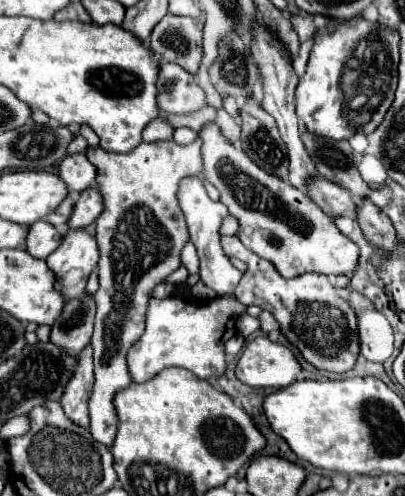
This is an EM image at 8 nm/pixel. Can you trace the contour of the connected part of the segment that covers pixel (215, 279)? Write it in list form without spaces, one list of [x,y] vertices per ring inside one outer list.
[[[186,178],[182,180],[182,186],[178,190],[178,200],[182,206],[182,212],[186,216],[186,224],[188,224],[188,232],[190,232],[190,242],[196,246],[198,250],[198,258],[200,258],[200,280],[212,288],[218,294],[230,294],[234,292],[234,288],[240,282],[242,272],[236,270],[232,266],[232,262],[228,260],[228,256],[224,254],[222,246],[220,246],[220,224],[222,220],[228,216],[226,206],[222,206],[222,202],[210,200],[206,194],[206,188],[202,184],[200,178]]]

